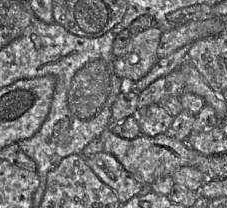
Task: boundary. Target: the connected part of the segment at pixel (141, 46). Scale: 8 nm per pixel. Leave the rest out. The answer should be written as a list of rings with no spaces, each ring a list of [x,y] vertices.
[[[150,27],[132,36],[127,51],[114,59],[114,70],[124,82],[136,82],[143,78],[159,60],[157,49],[163,31]]]

